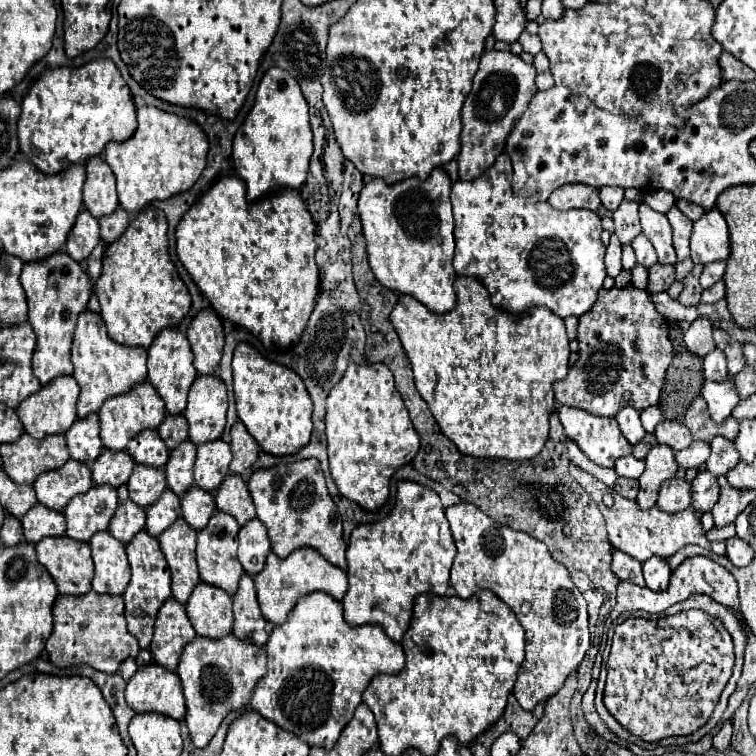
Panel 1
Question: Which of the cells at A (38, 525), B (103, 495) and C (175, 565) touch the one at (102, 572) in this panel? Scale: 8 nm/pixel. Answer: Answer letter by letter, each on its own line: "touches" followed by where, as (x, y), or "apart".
A: apart
B: touches (96, 533)
C: apart

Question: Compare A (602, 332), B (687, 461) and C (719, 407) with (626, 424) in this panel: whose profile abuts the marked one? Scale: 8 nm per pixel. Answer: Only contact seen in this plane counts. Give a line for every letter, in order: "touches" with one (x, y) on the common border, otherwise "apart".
A: touches (628, 406)
B: apart
C: apart

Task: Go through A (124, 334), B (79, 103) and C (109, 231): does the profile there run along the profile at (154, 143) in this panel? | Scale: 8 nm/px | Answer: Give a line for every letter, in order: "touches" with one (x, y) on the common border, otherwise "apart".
A: touches (140, 210)
B: touches (124, 140)
C: touches (125, 210)

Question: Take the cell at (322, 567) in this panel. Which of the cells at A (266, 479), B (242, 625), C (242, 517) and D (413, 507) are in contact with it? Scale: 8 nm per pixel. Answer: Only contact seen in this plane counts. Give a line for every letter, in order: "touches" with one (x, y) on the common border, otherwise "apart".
A: touches (315, 550)
B: touches (257, 600)
C: apart
D: touches (347, 587)

